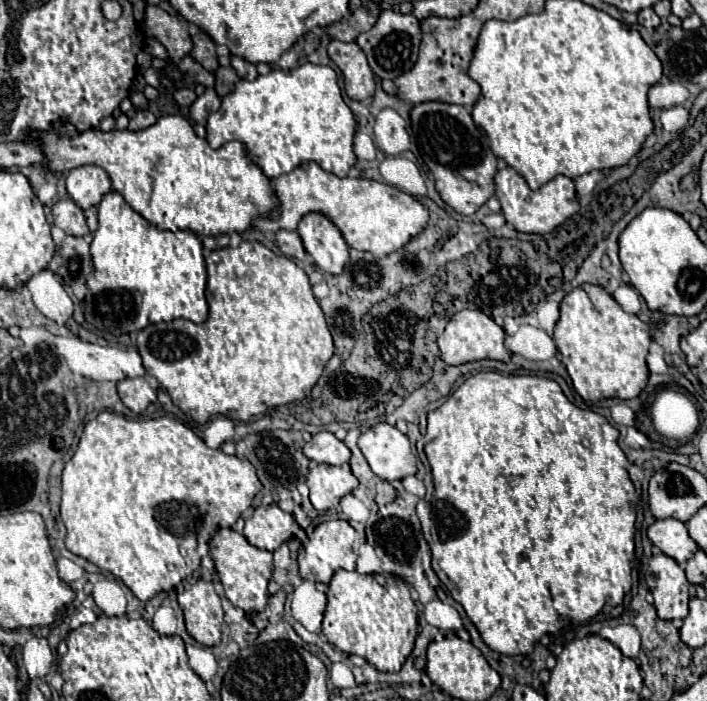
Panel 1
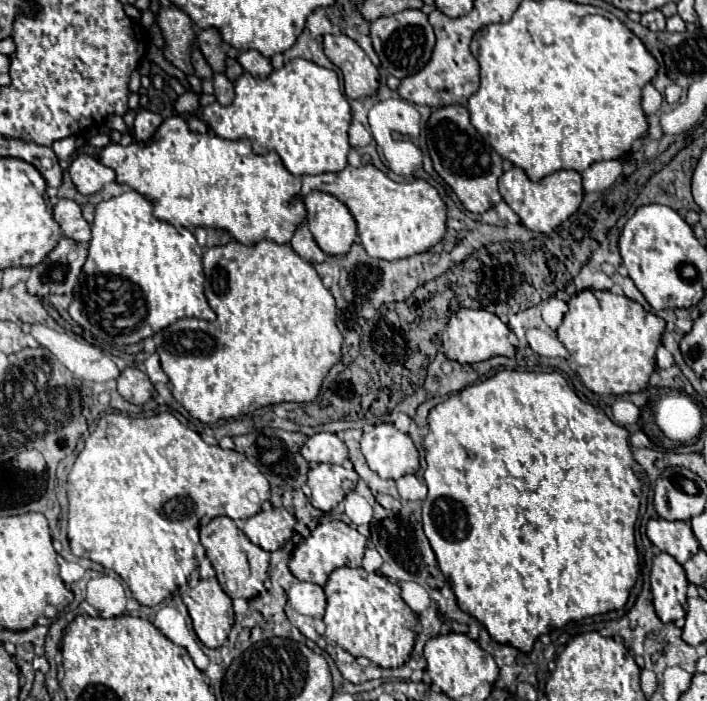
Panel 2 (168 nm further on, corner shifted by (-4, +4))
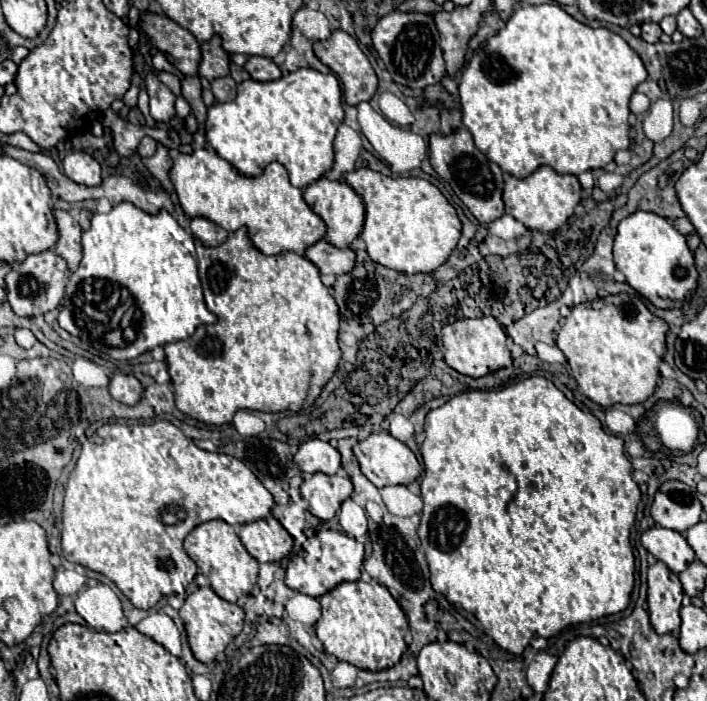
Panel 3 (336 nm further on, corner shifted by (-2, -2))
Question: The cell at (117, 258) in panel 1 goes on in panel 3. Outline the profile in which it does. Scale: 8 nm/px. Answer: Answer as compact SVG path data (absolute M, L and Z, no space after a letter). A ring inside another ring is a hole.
M122 202L118 206L114 206L108 214L94 214L92 222L90 222L90 230L86 230L82 234L82 262L78 266L76 272L72 272L70 280L68 280L68 288L62 300L62 312L58 316L58 324L70 332L72 336L78 336L82 340L82 348L88 350L88 342L92 348L96 348L98 352L108 354L114 360L130 360L136 358L144 352L150 352L156 346L164 346L168 342L176 342L176 340L186 340L188 336L194 334L194 330L202 324L214 324L216 316L206 308L204 304L204 296L202 296L202 286L200 286L200 278L198 278L198 266L196 266L196 248L194 248L194 240L192 234L182 228L166 210L160 210L160 214L152 216L142 212L140 208L136 208L130 202Z

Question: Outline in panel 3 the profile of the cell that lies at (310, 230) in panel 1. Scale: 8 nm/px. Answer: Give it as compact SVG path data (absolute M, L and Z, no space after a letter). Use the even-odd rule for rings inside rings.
M328 174L320 176L320 180L314 180L304 188L304 200L306 204L326 222L328 232L326 238L336 248L346 248L352 244L352 240L362 232L364 226L364 202L354 192L352 186L348 186L342 178L328 178Z

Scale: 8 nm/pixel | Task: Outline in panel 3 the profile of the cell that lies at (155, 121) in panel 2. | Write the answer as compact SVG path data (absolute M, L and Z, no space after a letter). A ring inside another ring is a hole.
M144 136L142 142L140 142L140 146L138 146L138 154L140 154L142 158L148 158L148 156L152 156L154 152L156 152L156 140L152 140L150 136Z

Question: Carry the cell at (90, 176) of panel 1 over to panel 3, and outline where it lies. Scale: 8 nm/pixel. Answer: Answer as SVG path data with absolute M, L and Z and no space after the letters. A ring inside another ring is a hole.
M70 152L64 158L62 166L64 166L64 174L76 184L98 186L102 182L100 164L86 152Z

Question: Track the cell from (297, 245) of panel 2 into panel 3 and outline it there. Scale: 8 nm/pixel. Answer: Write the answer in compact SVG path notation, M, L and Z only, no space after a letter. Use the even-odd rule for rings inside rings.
M326 240L310 246L304 256L314 262L322 274L348 274L356 264L356 252L352 248L336 248Z

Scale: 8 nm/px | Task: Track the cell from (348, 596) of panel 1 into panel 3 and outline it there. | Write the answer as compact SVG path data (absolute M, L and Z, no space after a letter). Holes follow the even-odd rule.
M344 582L320 596L322 618L316 622L316 636L328 656L344 660L362 670L384 670L394 666L406 650L404 636L408 620L386 586L372 582Z

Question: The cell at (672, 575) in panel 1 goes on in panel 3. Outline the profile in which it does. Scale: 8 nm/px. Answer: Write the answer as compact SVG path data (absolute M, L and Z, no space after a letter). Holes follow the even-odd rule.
M664 562L648 568L650 588L650 624L658 634L670 634L680 628L680 602L684 596L682 584Z

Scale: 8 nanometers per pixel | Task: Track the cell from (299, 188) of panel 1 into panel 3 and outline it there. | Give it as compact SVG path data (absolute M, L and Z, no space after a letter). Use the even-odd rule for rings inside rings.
M370 168L352 170L342 176L364 200L366 220L362 238L372 262L404 274L434 272L458 244L462 222L444 194L422 178L390 178Z

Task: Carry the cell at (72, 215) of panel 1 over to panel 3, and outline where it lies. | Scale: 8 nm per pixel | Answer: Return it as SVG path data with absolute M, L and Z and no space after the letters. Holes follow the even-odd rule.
M54 210L56 226L58 226L58 242L54 246L54 252L66 260L68 270L74 272L82 260L82 246L80 236L82 230L76 222L76 218L66 210Z

